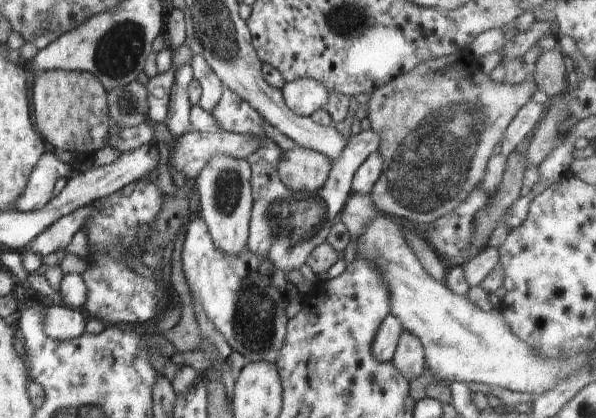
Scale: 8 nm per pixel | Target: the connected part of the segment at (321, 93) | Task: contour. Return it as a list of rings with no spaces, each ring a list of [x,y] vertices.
[[[299,78],[292,82],[285,82],[280,89],[285,105],[300,116],[310,115],[324,107],[328,100],[329,90],[321,82],[313,78]]]

